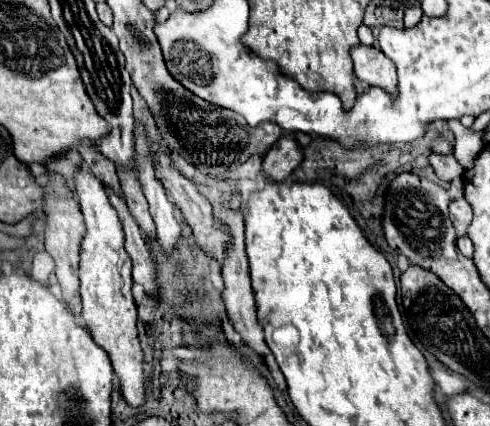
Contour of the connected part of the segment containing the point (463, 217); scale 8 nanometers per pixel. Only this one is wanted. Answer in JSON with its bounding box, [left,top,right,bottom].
[449,198,473,236]

